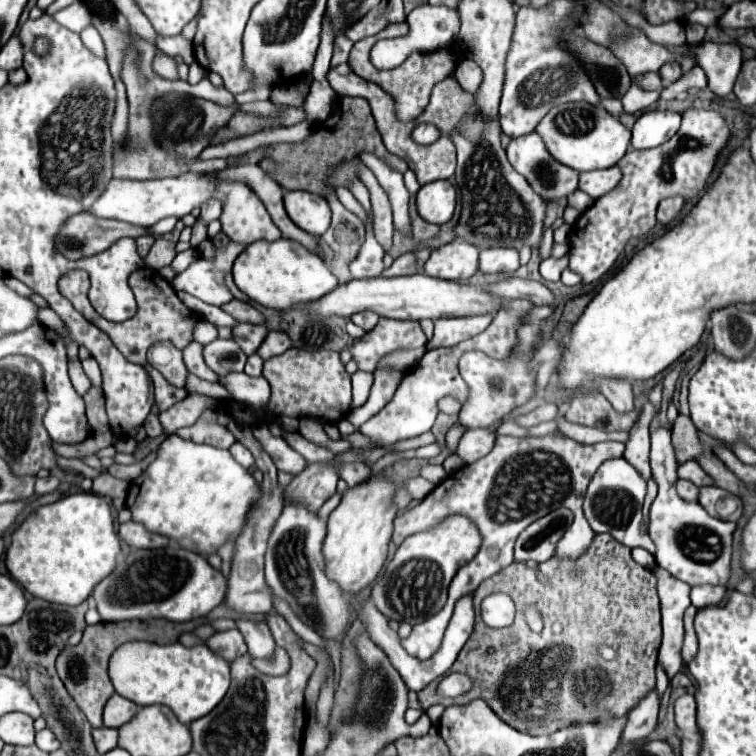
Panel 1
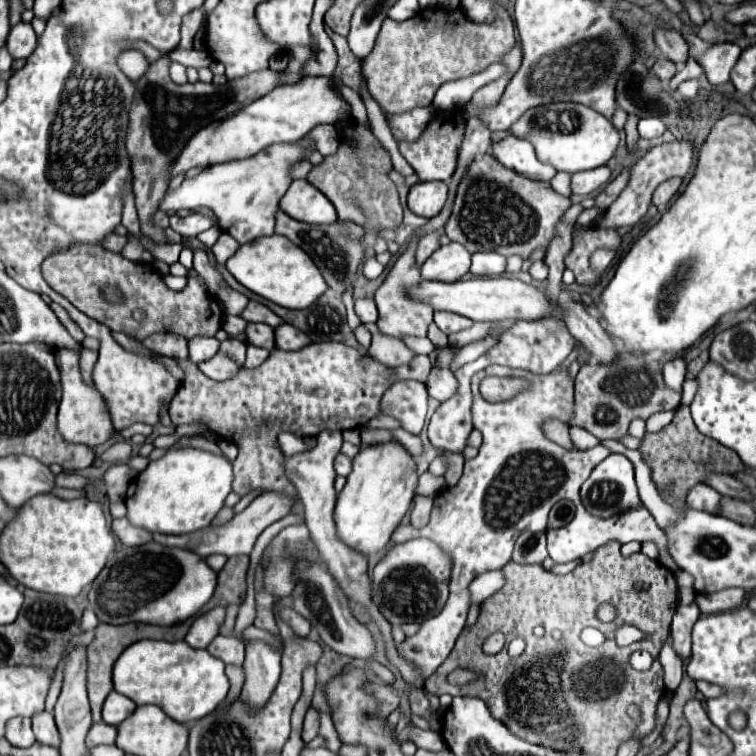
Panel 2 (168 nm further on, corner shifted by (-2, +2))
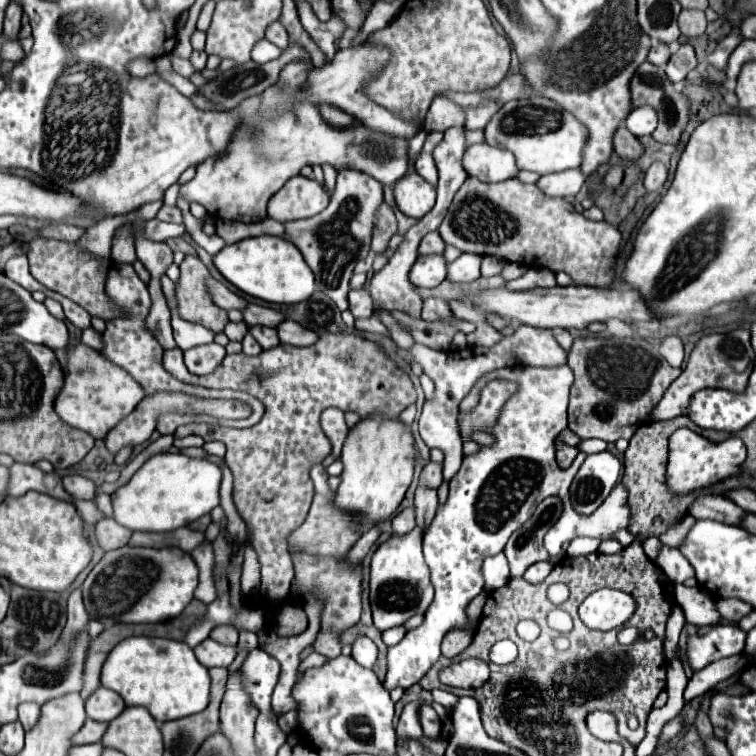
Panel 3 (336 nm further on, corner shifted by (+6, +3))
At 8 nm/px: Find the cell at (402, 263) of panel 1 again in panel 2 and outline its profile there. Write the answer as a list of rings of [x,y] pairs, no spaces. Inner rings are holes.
[[[430,233],[430,235],[422,237],[418,243],[418,251],[416,251],[418,265],[422,265],[438,247],[440,247],[440,233]]]

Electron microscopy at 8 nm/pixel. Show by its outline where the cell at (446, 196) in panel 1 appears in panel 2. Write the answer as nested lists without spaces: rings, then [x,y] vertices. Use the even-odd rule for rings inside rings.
[[[442,181],[416,183],[408,193],[408,209],[420,217],[434,217],[440,213],[448,197],[448,187]]]

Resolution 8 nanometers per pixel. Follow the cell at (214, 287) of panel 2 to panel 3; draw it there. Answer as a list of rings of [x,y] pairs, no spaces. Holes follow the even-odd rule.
[[[208,276],[208,290],[210,290],[210,296],[214,300],[216,306],[224,308],[224,310],[230,310],[230,308],[238,308],[242,310],[246,306],[246,300],[236,296],[232,290],[228,290],[222,282],[214,280],[212,276]]]

